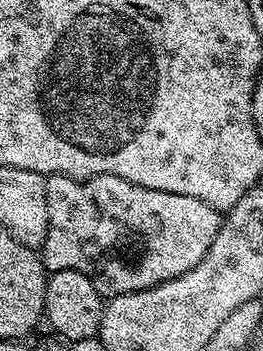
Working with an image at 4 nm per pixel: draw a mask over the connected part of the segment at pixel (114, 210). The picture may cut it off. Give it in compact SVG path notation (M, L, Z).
M53 174L46 181L46 216L48 217L48 227L46 228L46 240L39 251L41 262L44 263L45 271L57 274L58 272L70 272L77 270L98 288L102 296L115 296L117 294L129 294L135 290L149 290L163 282L174 280L190 268L194 268L206 256L210 244L214 244L214 236L218 236L220 223L222 221L221 211L215 210L210 204L202 200L194 200L194 196L178 196L174 192L158 192L154 188L142 188L138 184L130 184L130 180L122 180L118 176L109 174L98 174L94 178L67 178L65 174Z

